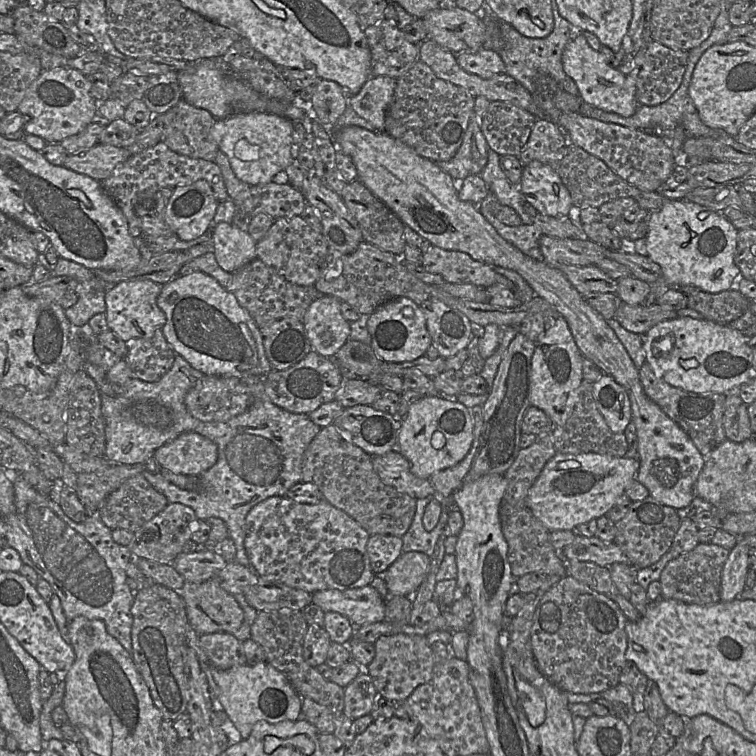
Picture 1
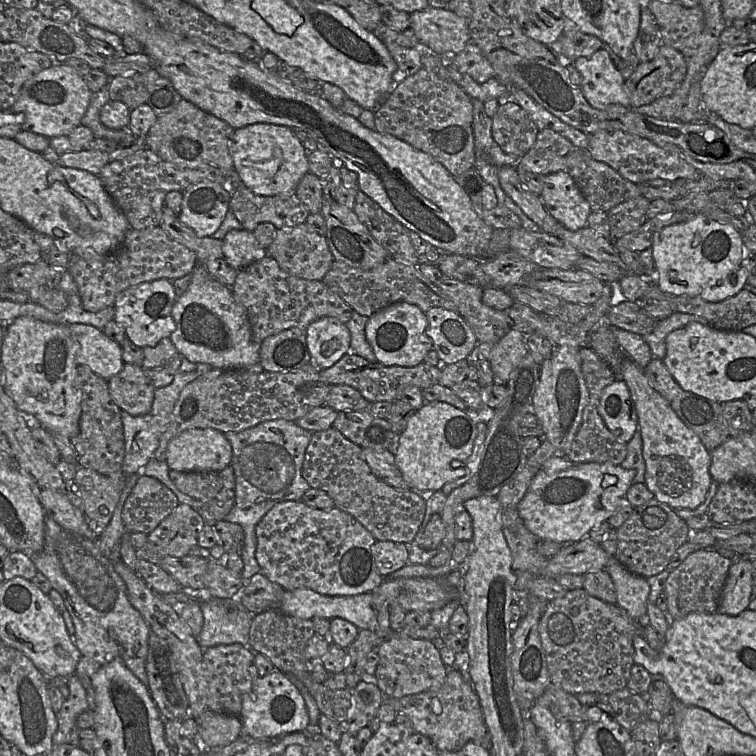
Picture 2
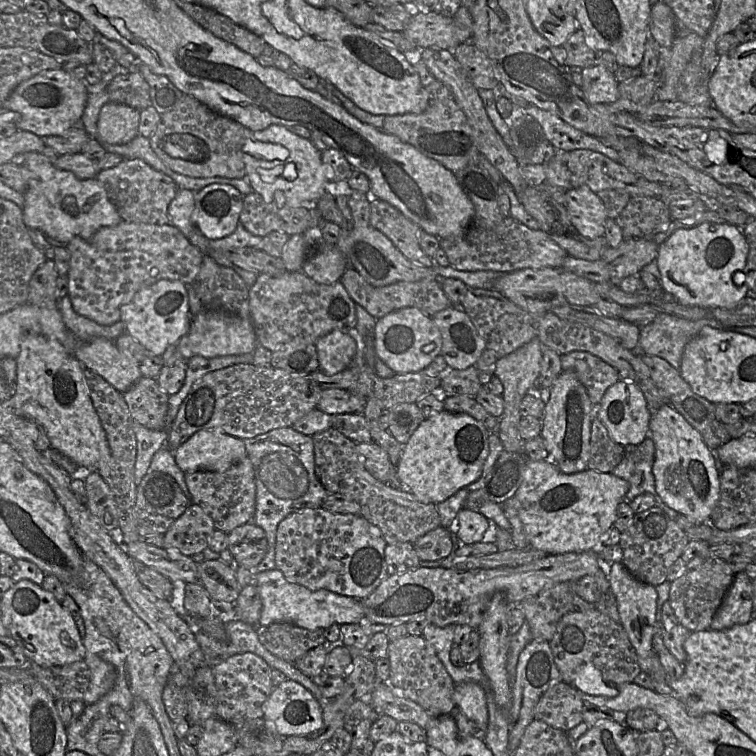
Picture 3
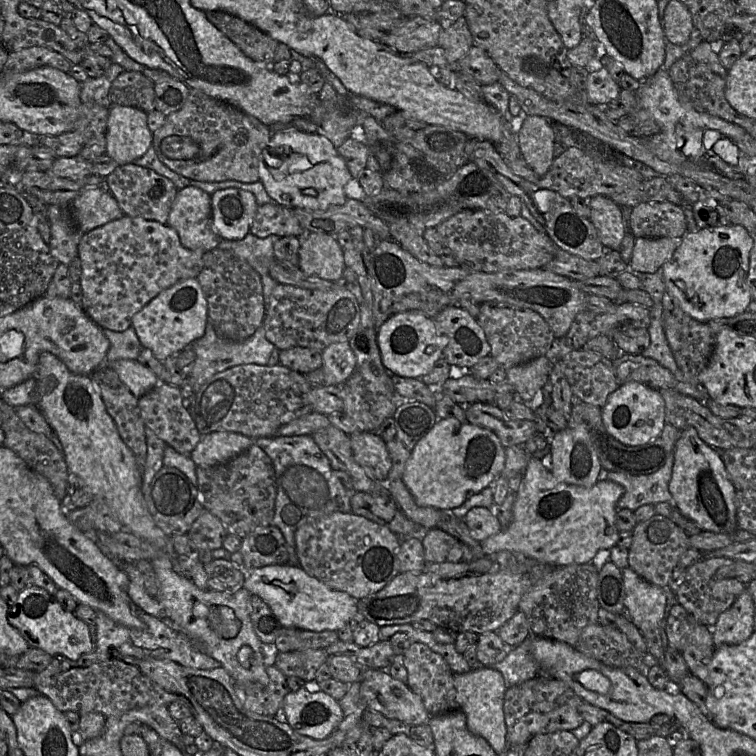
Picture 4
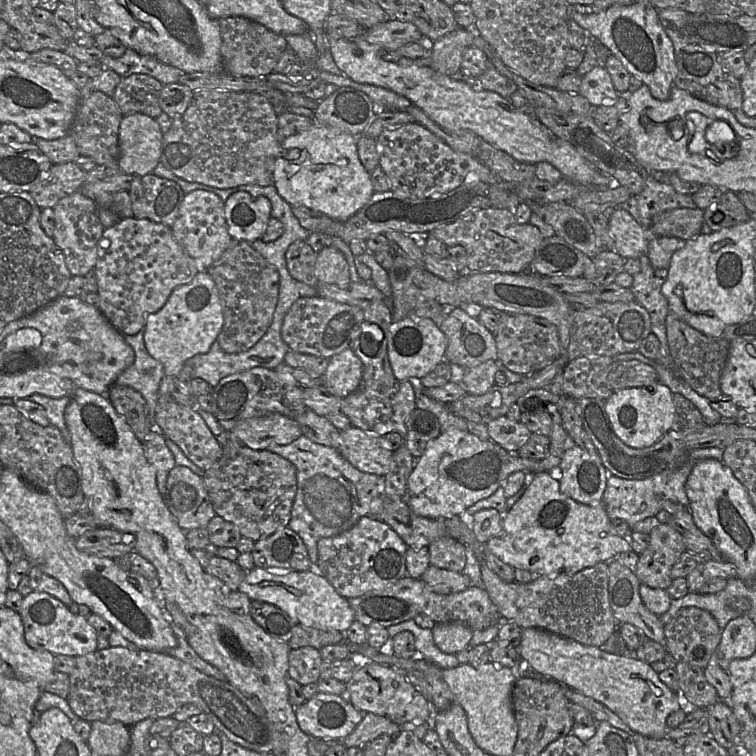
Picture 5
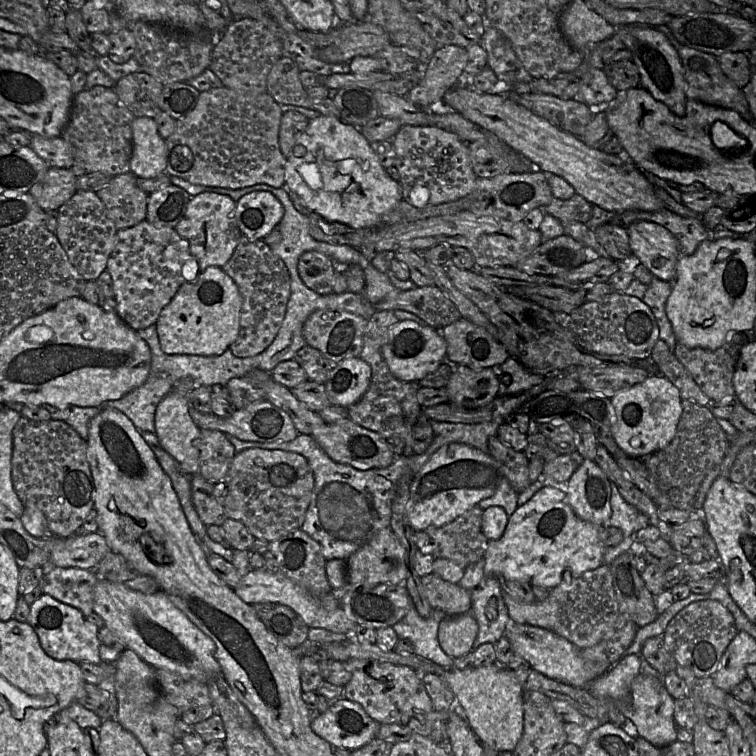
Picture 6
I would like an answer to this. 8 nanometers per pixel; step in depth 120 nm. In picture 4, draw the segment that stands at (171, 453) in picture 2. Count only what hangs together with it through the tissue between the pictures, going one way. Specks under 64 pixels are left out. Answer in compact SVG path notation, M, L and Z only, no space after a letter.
M211 432L201 437L190 458L197 467L223 464L247 451L253 443L252 438L237 432Z

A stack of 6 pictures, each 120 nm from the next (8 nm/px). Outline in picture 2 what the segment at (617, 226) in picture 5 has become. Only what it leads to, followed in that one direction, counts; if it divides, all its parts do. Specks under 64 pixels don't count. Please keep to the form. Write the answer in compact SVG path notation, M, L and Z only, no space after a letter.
M568 172L545 175L539 197L548 212L567 229L576 231L587 226L592 209Z

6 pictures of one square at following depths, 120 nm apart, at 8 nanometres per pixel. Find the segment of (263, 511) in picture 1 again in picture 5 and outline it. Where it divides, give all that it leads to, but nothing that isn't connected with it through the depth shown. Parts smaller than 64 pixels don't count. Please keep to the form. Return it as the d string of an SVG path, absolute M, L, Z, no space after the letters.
M363 516L349 530L320 539L317 549L318 560L314 568L327 578L341 596L347 599L386 588L407 575L405 557L408 546L387 523L373 516Z

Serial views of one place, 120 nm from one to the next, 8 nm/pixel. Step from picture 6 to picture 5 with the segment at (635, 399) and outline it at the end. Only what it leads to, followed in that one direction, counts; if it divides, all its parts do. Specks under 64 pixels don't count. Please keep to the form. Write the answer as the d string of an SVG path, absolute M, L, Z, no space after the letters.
M659 381L649 386L613 391L604 408L615 435L625 445L639 449L654 445L669 432L675 416L673 393Z

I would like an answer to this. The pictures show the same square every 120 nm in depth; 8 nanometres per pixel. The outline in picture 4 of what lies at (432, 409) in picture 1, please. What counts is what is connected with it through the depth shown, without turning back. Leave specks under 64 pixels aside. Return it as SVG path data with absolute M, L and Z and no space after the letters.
M455 418L438 419L434 426L416 443L405 463L403 481L416 503L423 507L452 510L471 495L488 487L500 476L505 465L505 448L489 429Z

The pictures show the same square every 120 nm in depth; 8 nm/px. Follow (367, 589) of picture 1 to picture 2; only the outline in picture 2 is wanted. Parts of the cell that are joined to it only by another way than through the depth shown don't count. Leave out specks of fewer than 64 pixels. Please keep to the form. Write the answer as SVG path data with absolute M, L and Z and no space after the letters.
M308 588L285 590L278 610L302 619L338 617L351 622L359 630L376 627L377 611L370 592L331 596Z

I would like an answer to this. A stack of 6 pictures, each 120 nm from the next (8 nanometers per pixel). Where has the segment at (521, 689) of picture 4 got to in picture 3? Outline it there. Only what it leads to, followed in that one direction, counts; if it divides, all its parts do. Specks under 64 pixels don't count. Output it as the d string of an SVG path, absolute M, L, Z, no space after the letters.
M560 681L540 697L534 708L534 719L568 732L583 721L583 704L574 687Z

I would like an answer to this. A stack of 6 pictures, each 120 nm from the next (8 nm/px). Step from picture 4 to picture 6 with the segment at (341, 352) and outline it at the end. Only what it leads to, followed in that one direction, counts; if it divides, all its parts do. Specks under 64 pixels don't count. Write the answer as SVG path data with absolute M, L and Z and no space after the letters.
M360 357L336 363L324 384L331 405L348 408L356 403L367 391L371 376L370 366Z

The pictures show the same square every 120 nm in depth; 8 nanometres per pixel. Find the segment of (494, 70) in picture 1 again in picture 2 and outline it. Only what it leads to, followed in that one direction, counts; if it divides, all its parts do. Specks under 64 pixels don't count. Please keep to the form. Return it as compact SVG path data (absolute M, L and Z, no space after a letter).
M470 41L460 53L452 56L449 63L478 83L487 82L495 77L491 63L473 41Z

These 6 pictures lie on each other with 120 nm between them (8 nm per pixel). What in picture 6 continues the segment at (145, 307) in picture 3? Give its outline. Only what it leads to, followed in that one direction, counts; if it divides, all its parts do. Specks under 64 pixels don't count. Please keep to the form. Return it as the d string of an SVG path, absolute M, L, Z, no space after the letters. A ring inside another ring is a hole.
M219 266L207 267L194 282L184 283L155 323L166 354L220 355L238 336L243 299L234 280ZM171 391L157 406L155 413L155 434L162 448L180 464L187 475L199 473L199 443L201 428L193 421L187 397Z

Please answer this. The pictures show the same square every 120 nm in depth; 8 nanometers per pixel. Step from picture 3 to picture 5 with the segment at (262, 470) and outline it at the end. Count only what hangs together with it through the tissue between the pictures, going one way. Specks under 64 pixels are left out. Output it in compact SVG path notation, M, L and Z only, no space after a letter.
M304 435L289 444L270 444L266 450L289 460L296 468L297 491L287 527L301 537L315 567L318 541L347 531L361 517L368 516L371 501L384 494L384 477L358 470L337 449L315 443Z

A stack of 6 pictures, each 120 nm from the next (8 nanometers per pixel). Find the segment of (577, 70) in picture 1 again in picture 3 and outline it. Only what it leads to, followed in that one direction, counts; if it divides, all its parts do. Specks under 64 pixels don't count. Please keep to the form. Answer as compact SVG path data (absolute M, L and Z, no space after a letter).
M599 56L594 65L583 68L582 75L581 89L590 103L610 105L618 100L619 83Z

